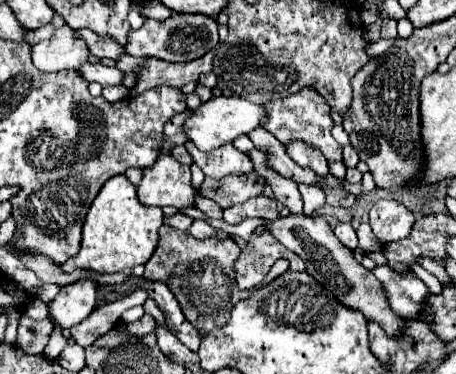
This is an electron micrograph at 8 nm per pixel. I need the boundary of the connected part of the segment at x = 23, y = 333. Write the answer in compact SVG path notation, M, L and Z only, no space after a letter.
M21 318L17 331L17 346L25 353L42 355L54 330L51 320L31 320Z

